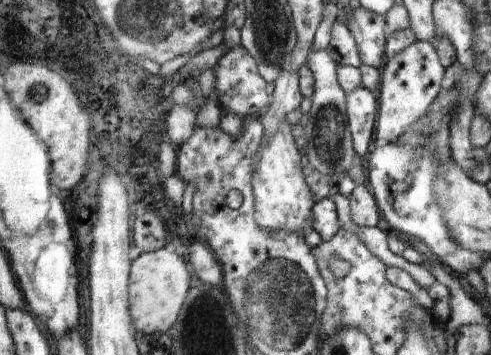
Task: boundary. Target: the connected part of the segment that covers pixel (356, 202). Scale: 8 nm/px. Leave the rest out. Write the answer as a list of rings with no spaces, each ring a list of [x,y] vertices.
[[[364,184],[356,186],[349,196],[350,218],[358,227],[377,227],[381,214],[374,196]]]

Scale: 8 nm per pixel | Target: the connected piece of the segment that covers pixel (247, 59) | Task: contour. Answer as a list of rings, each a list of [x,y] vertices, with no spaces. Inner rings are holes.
[[[242,44],[226,51],[213,69],[216,74],[214,92],[219,106],[226,112],[232,112],[244,120],[250,115],[260,117],[269,110],[272,94],[268,94],[268,84],[260,76],[254,58],[246,52]]]

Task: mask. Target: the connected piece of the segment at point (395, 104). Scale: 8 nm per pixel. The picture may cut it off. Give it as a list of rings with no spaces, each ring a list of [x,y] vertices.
[[[414,42],[400,54],[388,59],[380,70],[381,79],[377,90],[378,114],[374,145],[390,144],[410,130],[420,118],[424,118],[442,88],[446,69],[442,66],[436,48],[430,42]]]

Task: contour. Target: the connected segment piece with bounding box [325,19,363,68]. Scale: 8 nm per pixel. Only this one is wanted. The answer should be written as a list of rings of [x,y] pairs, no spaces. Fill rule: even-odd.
[[[338,19],[332,28],[332,40],[325,50],[332,56],[332,60],[338,62],[338,65],[360,68],[363,64],[352,32],[348,30],[346,22],[340,22]]]

